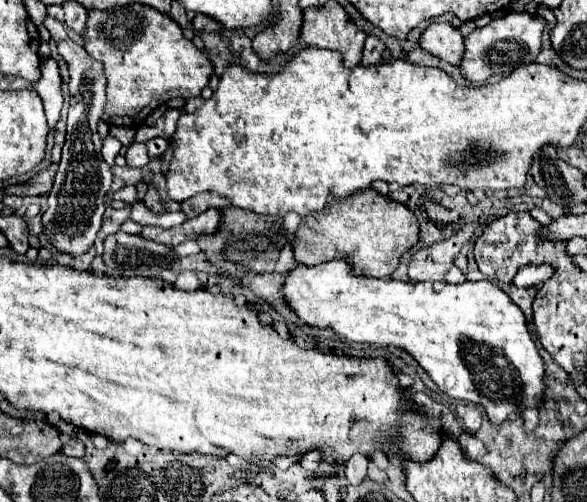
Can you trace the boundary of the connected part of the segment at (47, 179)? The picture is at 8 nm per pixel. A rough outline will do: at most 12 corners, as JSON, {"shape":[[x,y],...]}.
{"shape":[[56,165],[30,179],[30,195],[50,193]]}

